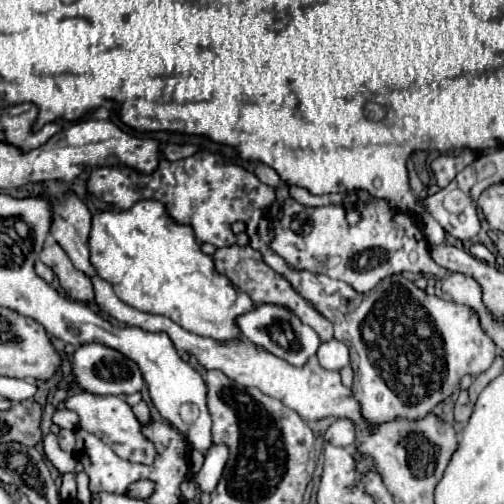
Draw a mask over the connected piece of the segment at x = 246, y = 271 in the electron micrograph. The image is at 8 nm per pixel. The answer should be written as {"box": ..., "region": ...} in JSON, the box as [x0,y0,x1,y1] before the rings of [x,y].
{"box":[213,246,334,342],"region":[[[227,246],[227,248],[217,248],[217,252],[213,254],[213,260],[215,260],[215,268],[217,272],[221,272],[223,276],[227,276],[239,290],[243,290],[245,294],[251,296],[251,300],[255,304],[275,304],[275,306],[283,306],[287,310],[291,310],[295,316],[299,316],[299,320],[307,326],[311,326],[319,338],[325,342],[325,340],[331,340],[334,338],[333,324],[321,316],[315,306],[303,298],[287,278],[283,278],[281,274],[277,274],[273,268],[269,268],[265,262],[263,262],[263,254],[251,246]]]}

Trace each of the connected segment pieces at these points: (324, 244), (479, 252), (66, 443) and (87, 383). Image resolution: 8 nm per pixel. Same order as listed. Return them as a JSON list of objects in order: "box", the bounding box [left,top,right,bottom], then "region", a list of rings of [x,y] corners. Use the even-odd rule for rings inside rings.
[{"box":[269,192,443,292],"region":[[[367,192],[359,194],[359,206],[365,206],[365,218],[357,226],[349,226],[339,206],[303,208],[293,198],[283,206],[283,218],[275,226],[269,248],[279,254],[293,270],[309,270],[349,284],[355,292],[373,290],[381,278],[399,272],[421,272],[443,278],[443,268],[429,256],[427,240],[421,236],[421,222],[413,214],[395,212],[385,200],[375,200]]]},{"box":[470,243,495,264],"region":[[[481,243],[472,245],[470,254],[488,264],[493,264],[495,262],[495,256]]]},{"box":[59,430,75,452],"region":[[[61,430],[59,432],[59,444],[63,450],[67,452],[74,452],[75,450],[75,432],[73,430]],[[63,442],[63,444],[61,444]]]},{"box":[71,344,143,396],"region":[[[83,344],[71,356],[71,372],[75,386],[93,396],[119,396],[133,394],[143,388],[143,376],[137,364],[125,358],[121,352],[107,348],[103,344]]]}]

